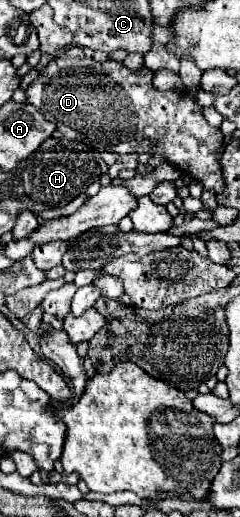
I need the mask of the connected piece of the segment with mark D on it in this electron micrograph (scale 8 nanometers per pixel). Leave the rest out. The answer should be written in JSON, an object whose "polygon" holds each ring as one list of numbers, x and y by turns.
{"polygon":[[66,48,58,58,50,60,50,64,40,72,40,76,28,86,26,90,28,100,36,110,44,114,48,122,56,124,52,136,68,138,68,140,82,140,84,144,96,148,98,152,114,152,114,154,158,154,164,160,178,166,184,174,200,182,206,190,214,190,216,194,224,190,224,178,220,164,216,162,218,148,224,140,222,132,210,126,204,116,202,108,192,100,188,92,160,92,152,86,152,72,144,70,128,70,122,62,106,60,96,62,88,58,80,48]]}

